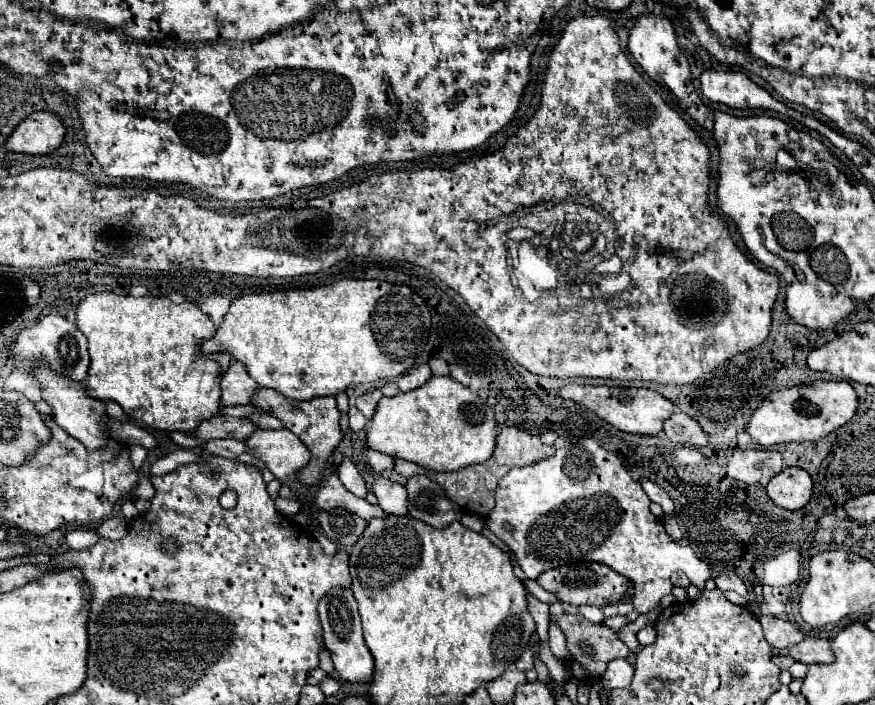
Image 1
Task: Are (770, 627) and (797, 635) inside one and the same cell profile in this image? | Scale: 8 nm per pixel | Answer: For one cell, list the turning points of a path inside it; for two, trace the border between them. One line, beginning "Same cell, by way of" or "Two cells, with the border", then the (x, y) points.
Same cell, by way of (783, 634)

